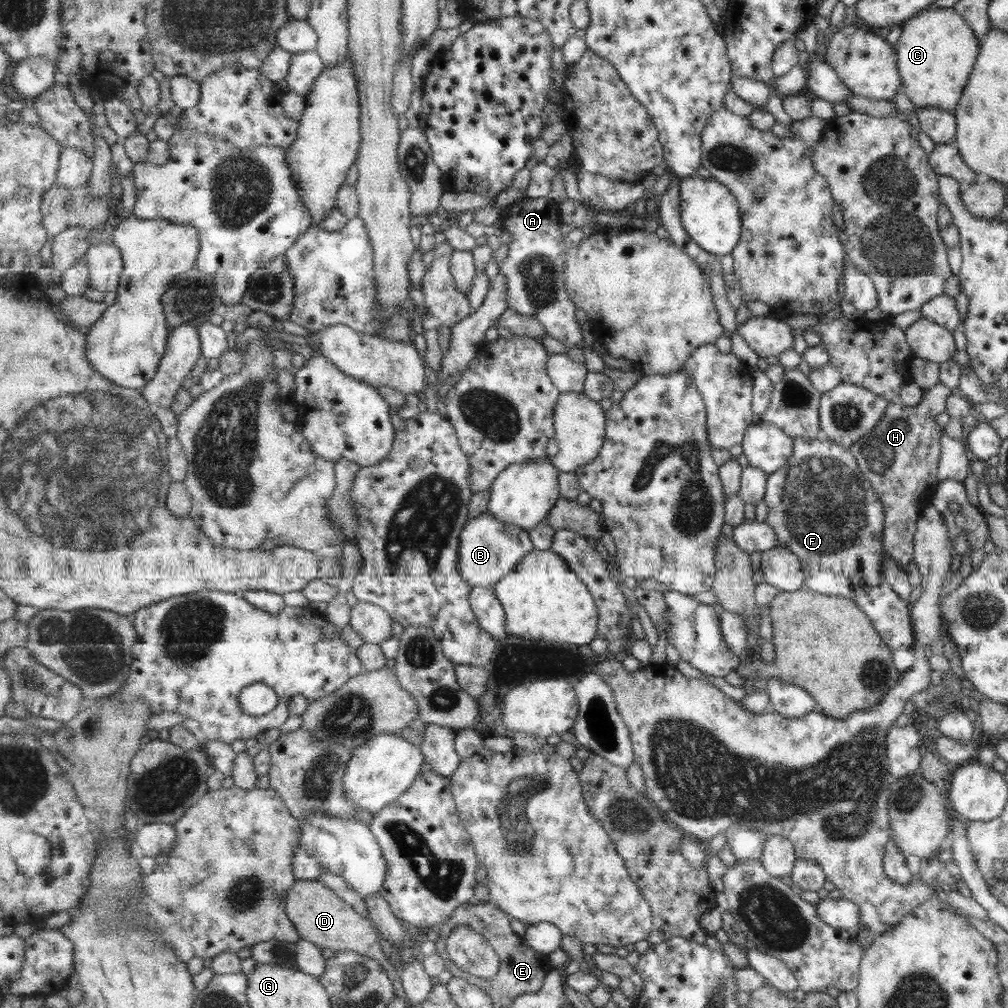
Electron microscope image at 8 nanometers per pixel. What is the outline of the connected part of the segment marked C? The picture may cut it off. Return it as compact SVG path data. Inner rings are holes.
M952 7L925 9L900 25L901 33L894 47L902 93L915 109L939 108L953 112L978 53L973 31Z

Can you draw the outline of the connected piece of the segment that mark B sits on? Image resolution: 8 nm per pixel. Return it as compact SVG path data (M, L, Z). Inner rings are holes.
M490 512L470 519L460 538L460 570L462 577L473 587L495 586L504 576L513 573L518 564L534 549L530 531L516 524L502 524Z

